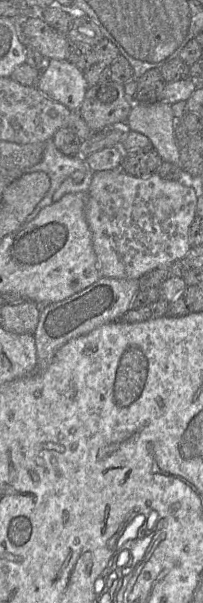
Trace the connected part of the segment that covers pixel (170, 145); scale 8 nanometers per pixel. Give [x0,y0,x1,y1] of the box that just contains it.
[120,103,180,165]

